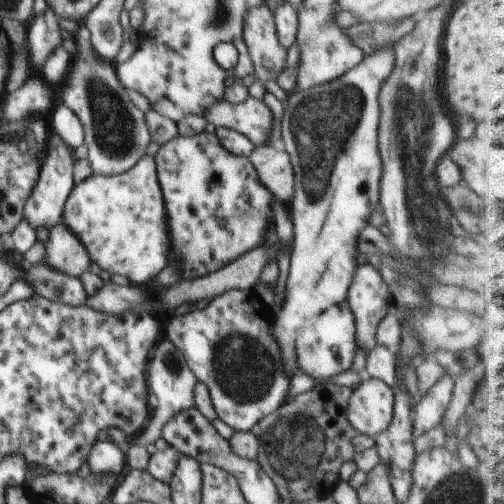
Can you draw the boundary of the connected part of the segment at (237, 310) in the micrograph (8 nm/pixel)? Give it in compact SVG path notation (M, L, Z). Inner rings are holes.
M242 289L229 290L228 294L210 301L204 309L175 317L168 326L166 334L170 342L183 352L192 374L209 388L218 419L236 432L250 431L262 418L274 414L288 402L292 376L284 372L284 366L278 365L280 348L272 336L274 321L275 318L264 312L262 298L256 298L252 290Z

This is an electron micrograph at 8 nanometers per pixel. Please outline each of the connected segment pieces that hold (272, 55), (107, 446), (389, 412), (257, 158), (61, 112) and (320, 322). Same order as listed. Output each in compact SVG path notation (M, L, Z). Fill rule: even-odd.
M265 4L246 12L243 38L254 64L255 78L262 83L276 81L286 66L287 50L280 44L274 14Z
M114 441L97 442L92 447L88 462L94 476L110 474L119 480L127 470L125 454Z
M364 378L349 398L347 419L367 436L386 430L394 416L394 390L376 378Z
M258 145L253 147L249 159L260 182L274 194L274 198L283 204L289 203L295 193L295 174L287 151Z
M60 105L49 118L50 129L58 134L69 148L76 149L84 144L84 126L80 118L66 105Z
M348 301L326 308L322 314L306 320L296 340L296 352L302 372L314 380L330 380L332 376L348 371L357 351L355 318Z

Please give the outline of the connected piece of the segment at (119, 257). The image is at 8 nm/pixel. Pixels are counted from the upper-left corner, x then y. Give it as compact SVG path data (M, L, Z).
M144 155L130 170L114 176L92 174L74 186L63 210L62 222L83 242L90 260L110 275L128 278L132 285L150 286L160 270L169 264L170 238L163 194L155 159Z

